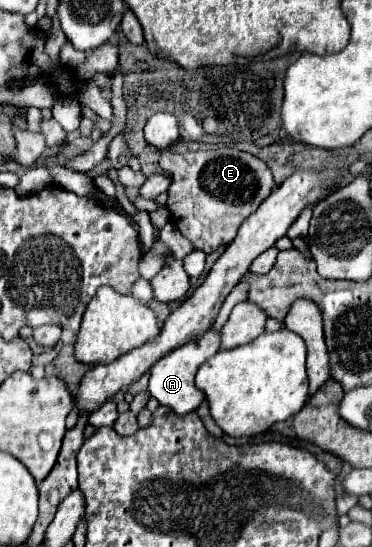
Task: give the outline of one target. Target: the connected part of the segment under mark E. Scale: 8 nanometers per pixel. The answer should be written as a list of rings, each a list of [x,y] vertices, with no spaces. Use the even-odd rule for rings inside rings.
[[[229,147],[187,153],[165,151],[159,165],[171,175],[167,209],[171,211],[173,225],[203,253],[213,253],[219,245],[229,245],[239,225],[257,211],[275,187],[271,169],[259,157]]]

